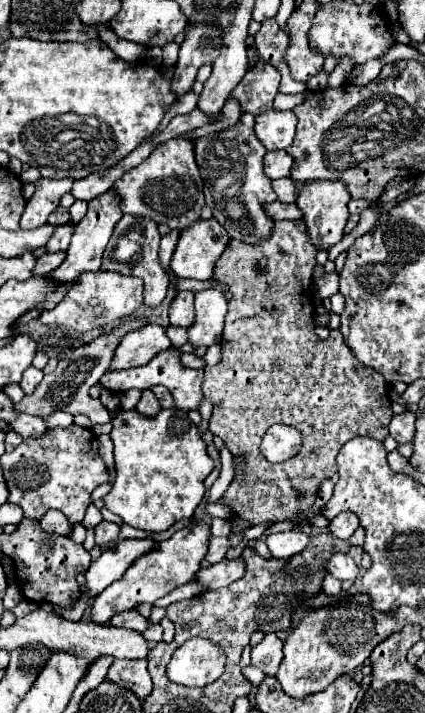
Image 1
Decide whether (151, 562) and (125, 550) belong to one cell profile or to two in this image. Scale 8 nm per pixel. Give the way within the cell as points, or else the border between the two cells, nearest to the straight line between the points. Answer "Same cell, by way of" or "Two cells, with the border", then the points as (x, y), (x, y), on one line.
Two cells, with the border (95, 598), (108, 585), (119, 581), (128, 570), (128, 567), (138, 557), (145, 555), (145, 552), (151, 551), (155, 547), (155, 543)

